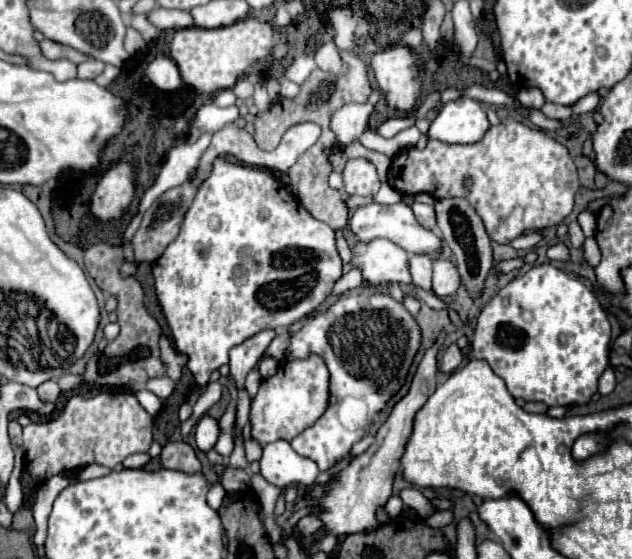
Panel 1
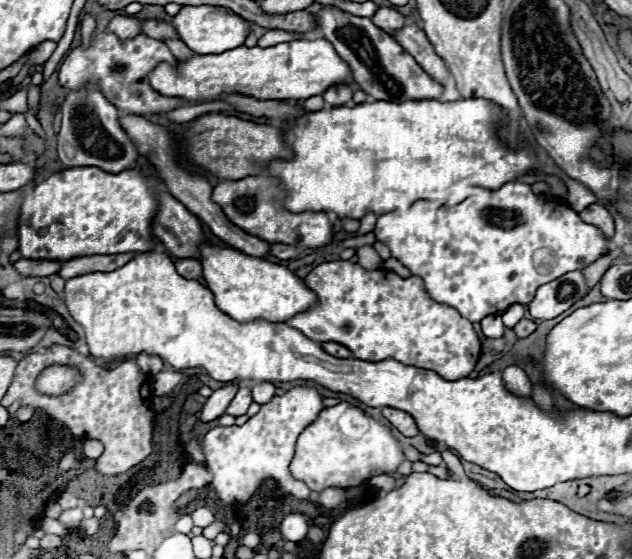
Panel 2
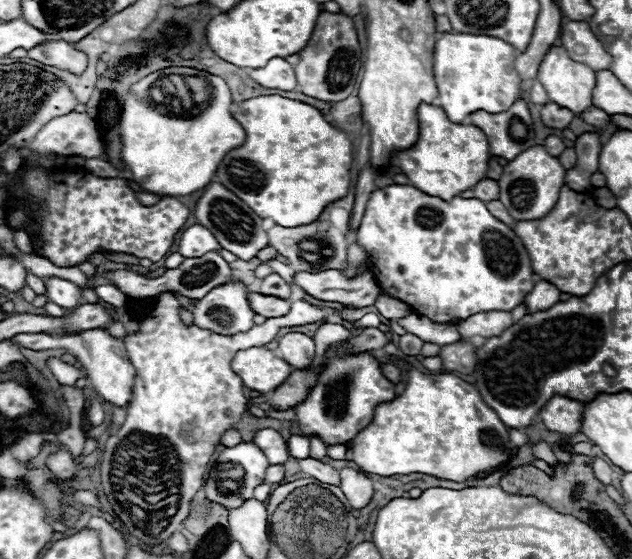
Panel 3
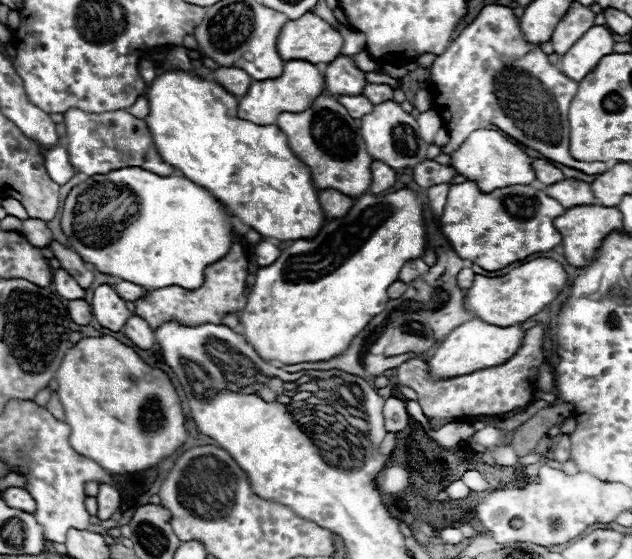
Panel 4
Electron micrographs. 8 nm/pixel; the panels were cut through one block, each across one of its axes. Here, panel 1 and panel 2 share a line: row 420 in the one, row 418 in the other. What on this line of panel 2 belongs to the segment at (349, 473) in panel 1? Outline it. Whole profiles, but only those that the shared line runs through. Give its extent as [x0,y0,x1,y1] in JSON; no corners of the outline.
[382,408,418,436]

